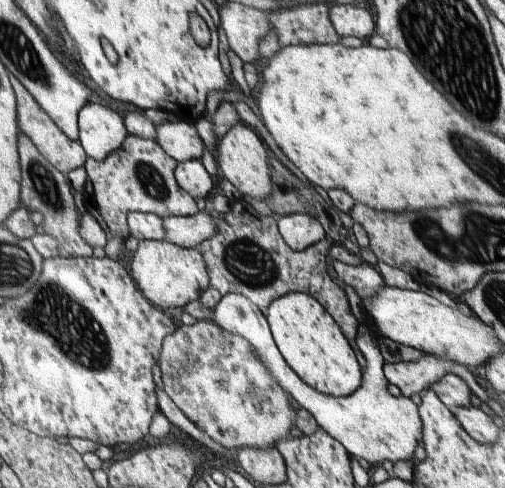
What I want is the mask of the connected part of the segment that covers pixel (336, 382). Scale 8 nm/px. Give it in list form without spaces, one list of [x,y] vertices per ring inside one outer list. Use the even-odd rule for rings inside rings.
[[[288,293],[274,300],[265,313],[279,351],[312,388],[329,397],[347,397],[359,390],[363,384],[363,374],[360,374],[362,370],[356,354],[334,318],[314,297],[304,293]]]

